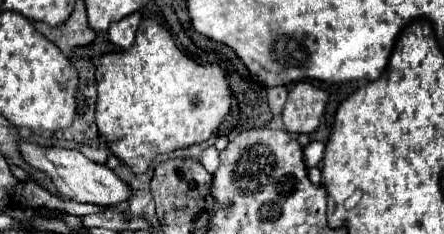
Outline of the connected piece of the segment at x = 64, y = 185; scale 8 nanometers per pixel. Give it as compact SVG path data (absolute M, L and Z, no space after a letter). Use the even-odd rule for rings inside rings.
M21 142L21 154L31 164L33 168L45 172L51 176L53 184L57 186L59 194L65 198L71 198L75 202L89 202L89 204L99 204L99 206L115 206L131 196L131 186L125 184L111 168L103 164L91 162L87 156L83 156L79 150L65 150L65 148L43 148L35 146L29 142Z

